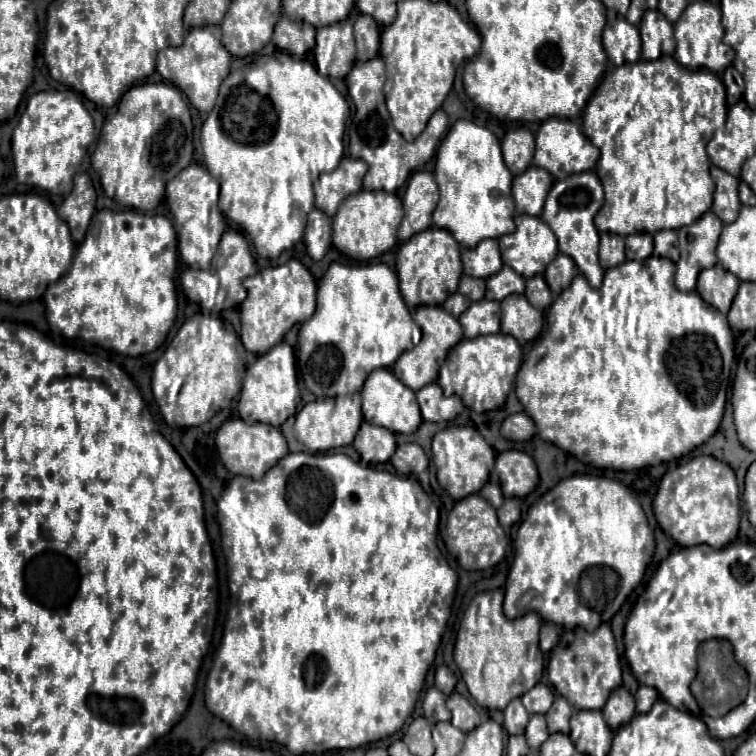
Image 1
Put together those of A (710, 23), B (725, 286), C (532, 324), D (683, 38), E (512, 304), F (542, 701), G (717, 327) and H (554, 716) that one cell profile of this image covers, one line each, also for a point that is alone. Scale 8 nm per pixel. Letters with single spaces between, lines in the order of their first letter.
A D
B
C E
F
G
H

